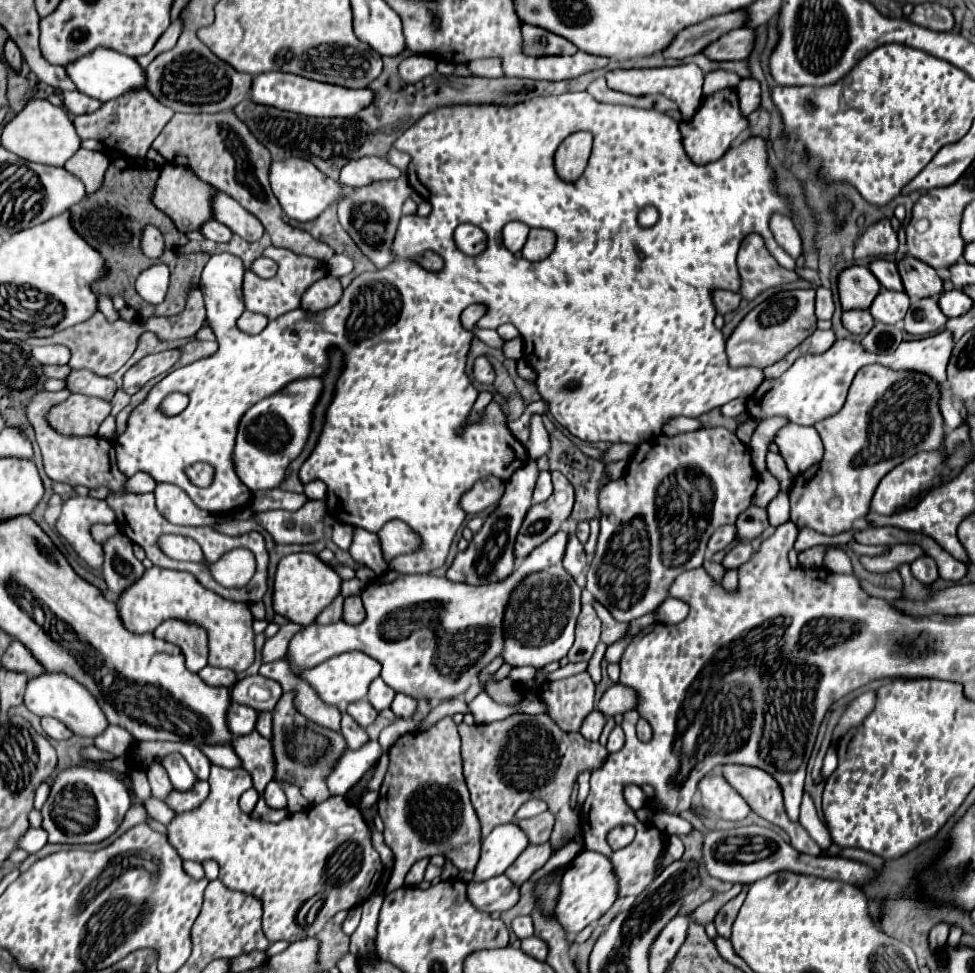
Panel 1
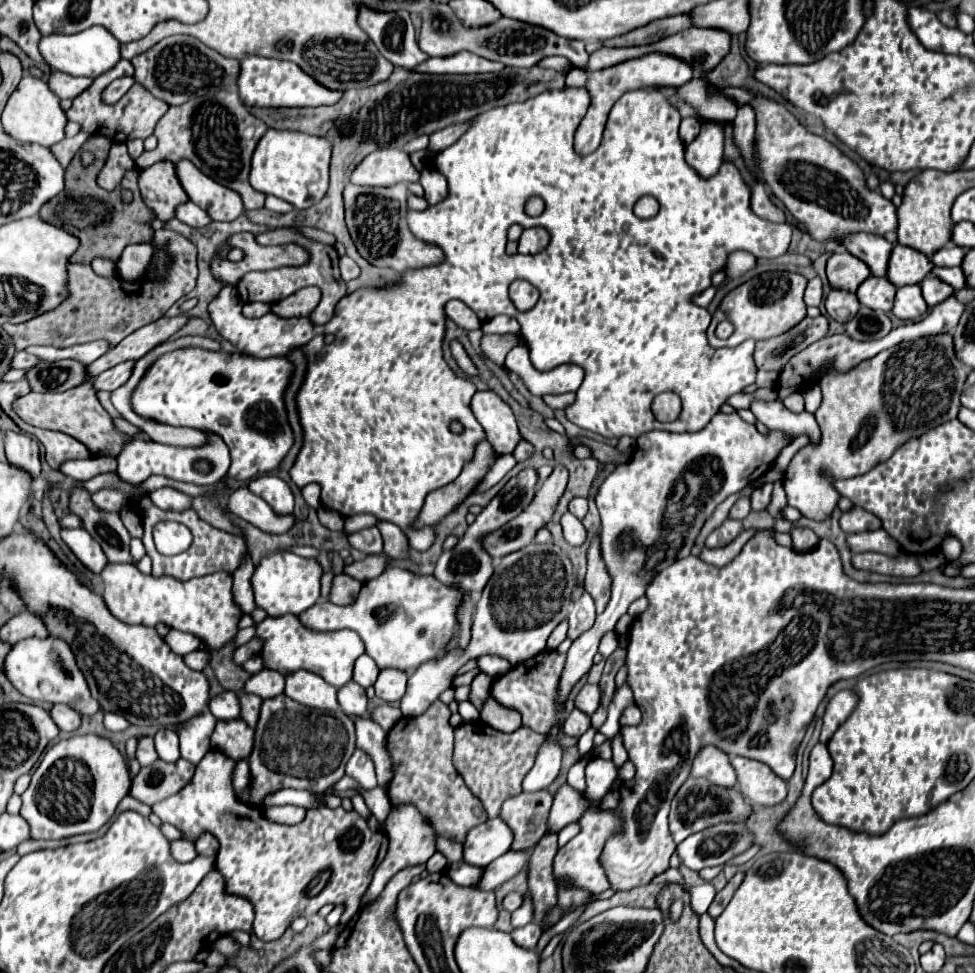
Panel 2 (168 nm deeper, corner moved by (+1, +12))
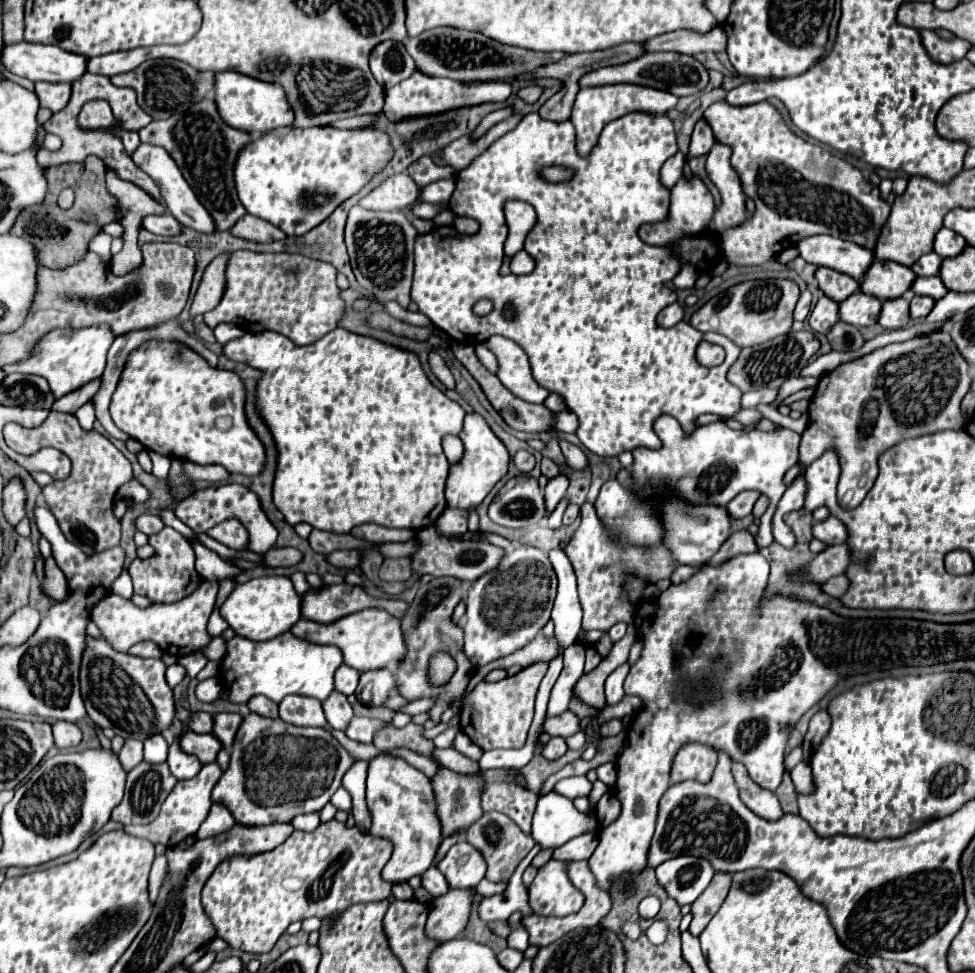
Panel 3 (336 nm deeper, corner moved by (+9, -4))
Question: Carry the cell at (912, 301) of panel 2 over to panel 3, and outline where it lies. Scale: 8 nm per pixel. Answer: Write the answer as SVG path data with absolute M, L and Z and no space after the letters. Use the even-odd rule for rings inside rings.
M894 298L894 300L886 300L882 304L882 312L880 312L880 320L878 324L886 330L898 330L904 328L910 322L910 312L908 312L908 302L904 298Z

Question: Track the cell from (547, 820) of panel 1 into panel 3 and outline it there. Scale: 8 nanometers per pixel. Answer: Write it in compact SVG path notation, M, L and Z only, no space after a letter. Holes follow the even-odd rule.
M486 812L478 822L474 822L470 826L470 830L466 832L466 840L476 846L486 862L488 862L488 872L486 878L490 882L500 882L500 880L510 880L512 872L516 870L516 866L520 864L520 860L534 848L534 838L530 834L524 834L508 816L500 814L500 812Z

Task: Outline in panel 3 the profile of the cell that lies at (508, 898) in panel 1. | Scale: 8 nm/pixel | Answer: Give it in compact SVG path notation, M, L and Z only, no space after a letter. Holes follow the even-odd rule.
M428 868L424 874L422 874L422 886L434 896L434 898L438 898L438 896L444 896L448 890L450 890L450 886L446 884L446 878L442 876L442 872L438 872L438 868Z

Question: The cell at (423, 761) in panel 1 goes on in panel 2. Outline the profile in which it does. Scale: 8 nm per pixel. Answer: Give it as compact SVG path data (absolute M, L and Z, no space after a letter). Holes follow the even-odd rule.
M434 702L424 714L414 718L400 718L388 732L388 750L392 754L396 774L388 786L392 804L412 802L434 826L438 836L462 842L466 832L482 824L488 814L482 802L468 790L462 776L452 766L454 728L450 726L450 710L442 702Z

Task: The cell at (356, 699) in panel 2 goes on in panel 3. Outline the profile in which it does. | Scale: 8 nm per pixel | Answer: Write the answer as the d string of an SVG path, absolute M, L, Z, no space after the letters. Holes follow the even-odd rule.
M332 692L332 696L324 702L324 714L326 714L328 724L334 730L342 730L342 732L348 728L352 716L354 716L352 706L346 700L346 696L340 696L338 692Z

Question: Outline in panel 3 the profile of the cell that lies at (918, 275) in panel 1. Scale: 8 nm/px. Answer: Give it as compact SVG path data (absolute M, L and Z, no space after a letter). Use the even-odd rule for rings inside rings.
M874 260L864 280L860 282L860 290L880 300L890 300L890 298L900 298L912 286L914 280L916 276L908 266Z

